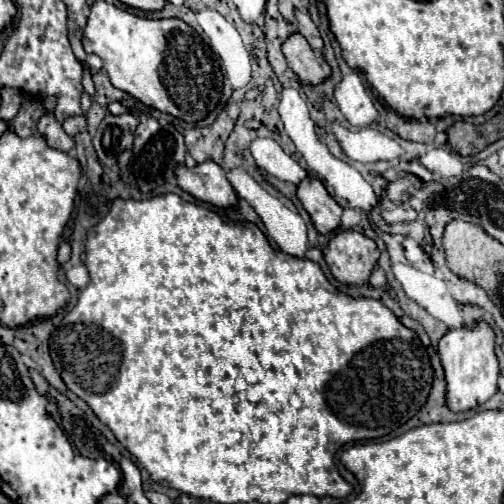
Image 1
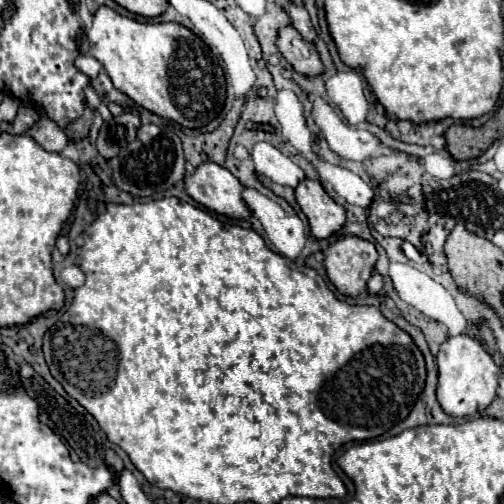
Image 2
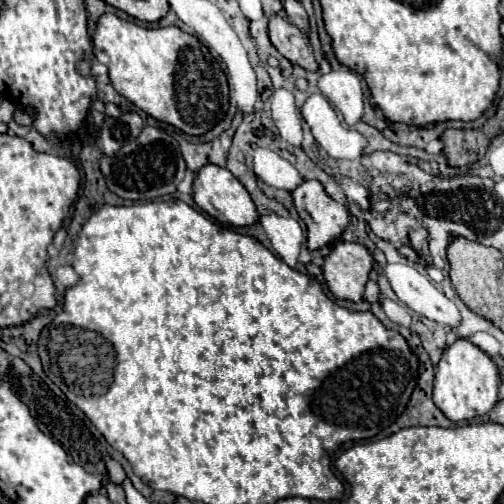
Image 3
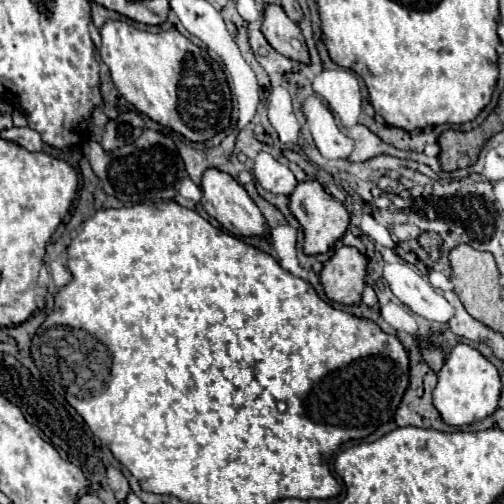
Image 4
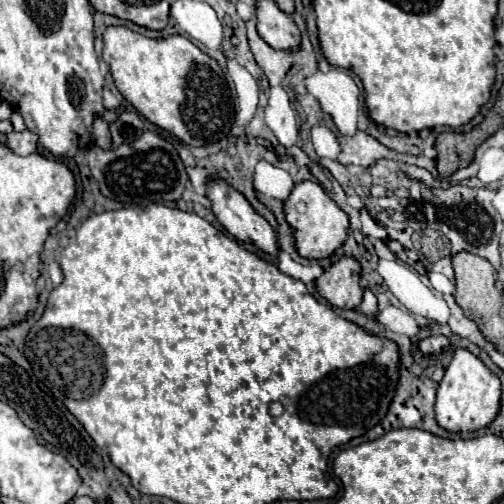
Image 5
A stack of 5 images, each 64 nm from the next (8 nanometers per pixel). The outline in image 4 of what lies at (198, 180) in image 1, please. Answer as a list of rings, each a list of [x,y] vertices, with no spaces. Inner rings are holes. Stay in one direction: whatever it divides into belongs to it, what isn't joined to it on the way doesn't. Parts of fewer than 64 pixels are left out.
[[[214,168],[206,170],[202,176],[200,190],[202,190],[204,210],[210,216],[214,216],[222,224],[222,228],[226,228],[230,234],[234,234],[234,236],[260,236],[260,238],[268,236],[270,228],[268,228],[268,222],[262,216],[260,208],[250,200],[246,190],[230,174],[224,174],[224,172],[214,170]]]

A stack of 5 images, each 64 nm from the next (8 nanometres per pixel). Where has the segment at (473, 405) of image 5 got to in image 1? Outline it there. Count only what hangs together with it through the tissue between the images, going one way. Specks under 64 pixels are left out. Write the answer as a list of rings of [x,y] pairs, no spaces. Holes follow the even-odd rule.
[[[478,324],[476,328],[448,330],[438,344],[438,354],[446,380],[446,406],[452,412],[468,412],[496,394],[498,360],[494,354],[494,332],[490,326]]]

